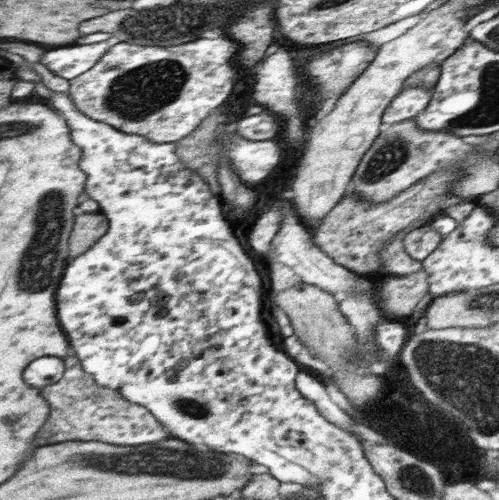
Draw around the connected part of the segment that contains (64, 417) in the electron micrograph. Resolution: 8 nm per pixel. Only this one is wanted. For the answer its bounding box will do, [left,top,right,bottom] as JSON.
[37,357,168,446]

